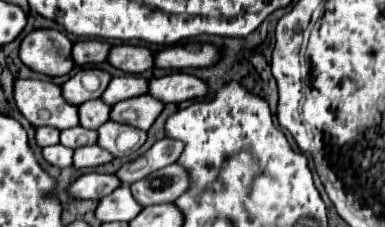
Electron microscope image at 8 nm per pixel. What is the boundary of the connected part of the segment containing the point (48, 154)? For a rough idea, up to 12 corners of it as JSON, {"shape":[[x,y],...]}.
{"shape":[[43,147],[43,157],[55,167],[73,165],[73,149]]}

